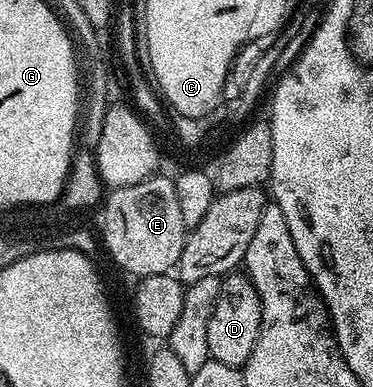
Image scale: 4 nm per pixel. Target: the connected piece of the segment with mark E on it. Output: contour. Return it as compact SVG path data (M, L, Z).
M157 172L138 184L117 186L103 199L104 210L104 246L108 254L128 274L136 274L137 279L155 274L166 274L177 269L186 237L186 227L178 205L178 192L171 177L163 178Z

